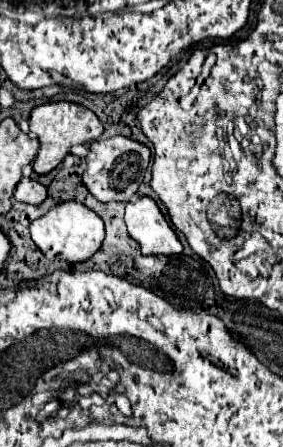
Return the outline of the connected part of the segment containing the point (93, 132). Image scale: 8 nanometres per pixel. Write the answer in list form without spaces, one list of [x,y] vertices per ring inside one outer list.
[[[51,102],[51,104],[37,106],[31,112],[29,126],[31,126],[31,132],[37,136],[37,140],[41,144],[39,154],[33,162],[35,174],[49,174],[69,154],[71,146],[97,140],[103,134],[103,124],[99,122],[99,118],[89,108],[73,104],[73,102]]]

